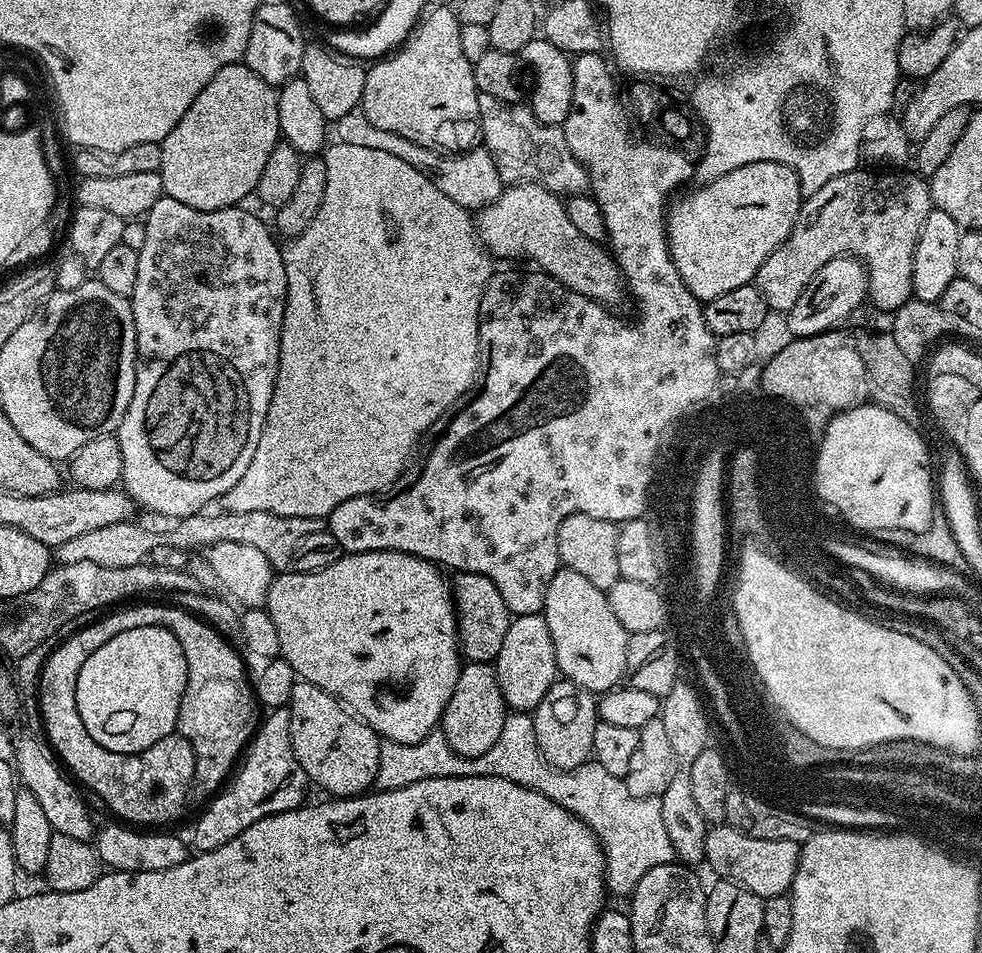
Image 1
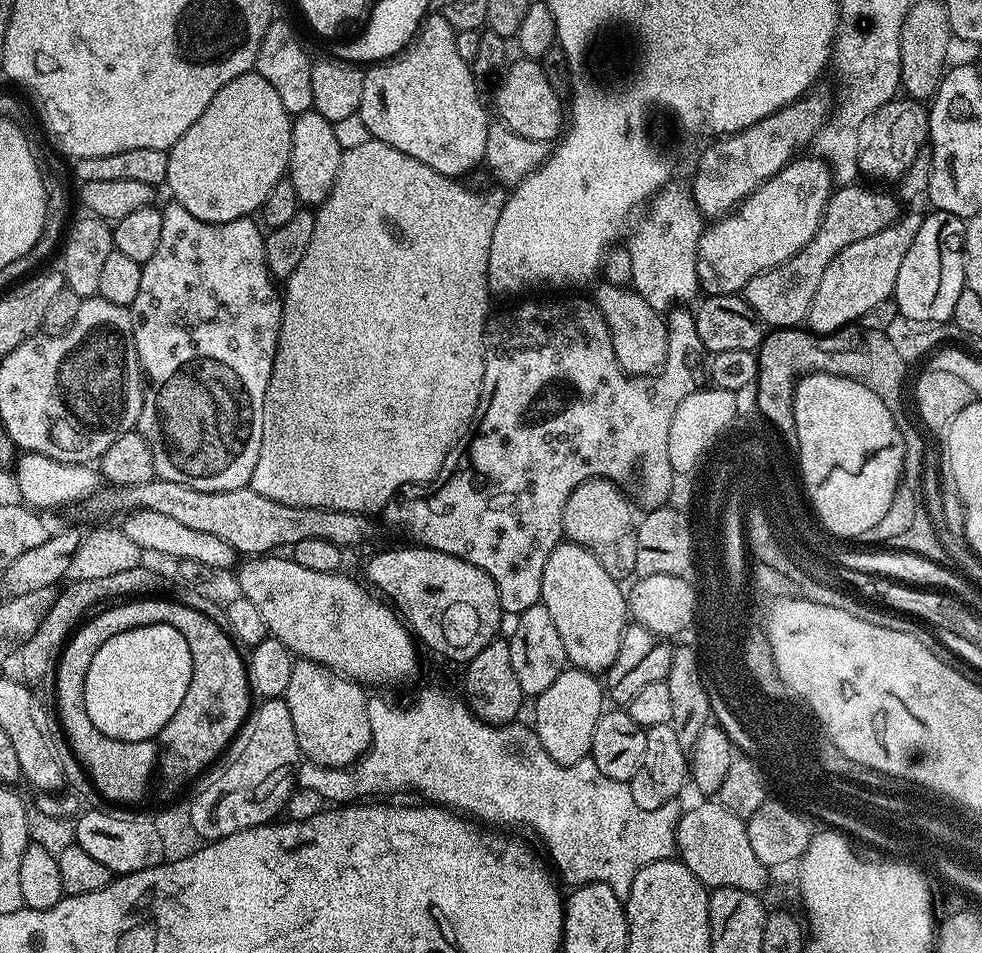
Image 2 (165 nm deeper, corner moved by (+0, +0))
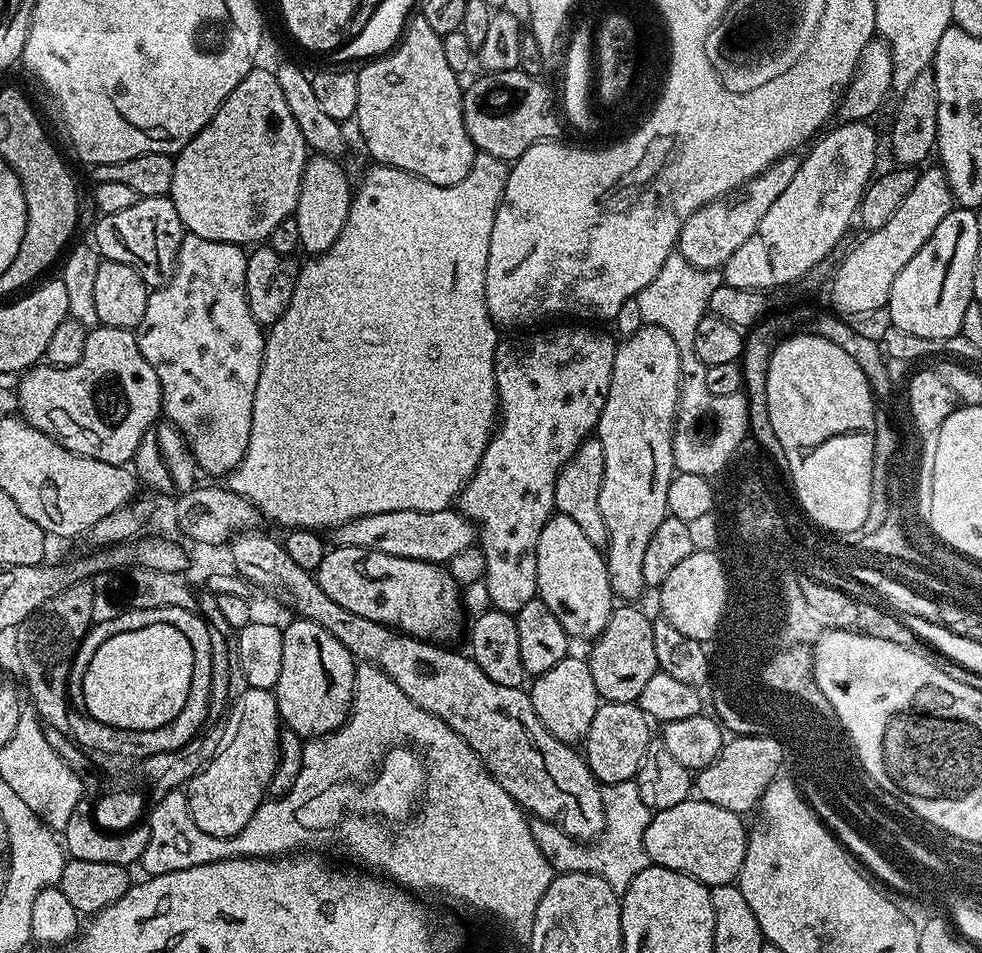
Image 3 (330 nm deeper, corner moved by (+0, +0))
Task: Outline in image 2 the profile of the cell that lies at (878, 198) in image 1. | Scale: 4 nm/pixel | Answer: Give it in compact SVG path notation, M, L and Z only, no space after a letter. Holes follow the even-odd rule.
M859 183L837 187L828 199L824 217L814 238L810 238L810 242L806 242L806 246L802 246L794 258L750 278L744 287L744 301L769 329L803 325L808 319L810 302L814 302L818 282L822 282L822 274L826 274L826 266L830 266L833 258L843 248L850 246L850 242L858 242L858 238L870 238L870 234L878 234L878 230L886 230L900 219L902 204L895 195L887 196L884 192L860 187Z

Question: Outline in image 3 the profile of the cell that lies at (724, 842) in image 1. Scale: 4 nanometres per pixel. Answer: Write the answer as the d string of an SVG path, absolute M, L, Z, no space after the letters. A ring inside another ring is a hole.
M689 798L678 802L678 806L670 806L661 812L652 812L652 820L646 826L644 835L644 849L655 867L685 872L690 878L709 886L731 884L740 875L748 845L749 829L746 824L744 828L740 820L743 820L741 813L722 810L722 806L714 806L714 802Z

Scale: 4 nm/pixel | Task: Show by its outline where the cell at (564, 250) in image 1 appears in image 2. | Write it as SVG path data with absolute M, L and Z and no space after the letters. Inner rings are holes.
M607 282L601 285L596 296L594 295L594 300L610 330L612 349L618 358L618 366L630 376L651 376L659 373L663 369L664 359L668 356L668 326L665 317L656 312L654 306L650 306L650 302L646 302L646 298L639 296L631 287L619 288Z

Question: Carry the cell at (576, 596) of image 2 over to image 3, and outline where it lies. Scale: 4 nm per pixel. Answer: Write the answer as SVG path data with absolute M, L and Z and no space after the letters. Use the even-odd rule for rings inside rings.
M553 514L542 526L542 534L538 534L538 578L536 579L538 599L550 606L550 611L558 622L562 622L562 630L573 640L591 642L602 634L606 622L614 607L614 593L608 577L608 561L605 553L582 534L580 527L570 518Z

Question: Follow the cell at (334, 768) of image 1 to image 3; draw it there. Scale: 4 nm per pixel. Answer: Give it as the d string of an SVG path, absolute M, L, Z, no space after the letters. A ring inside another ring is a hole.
M303 618L293 621L282 628L282 674L278 674L274 689L276 705L283 727L294 730L297 736L325 736L338 731L352 711L357 661L350 650L346 650L330 630L318 626L318 622Z

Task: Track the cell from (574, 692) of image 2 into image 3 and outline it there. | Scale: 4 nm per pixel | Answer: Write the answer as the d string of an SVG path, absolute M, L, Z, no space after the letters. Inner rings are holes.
M575 654L564 657L558 666L550 666L542 675L535 677L530 684L530 695L534 714L546 726L546 730L556 740L573 746L579 745L590 730L590 722L594 722L594 714L601 706L600 695L594 686L594 674L590 674L587 659L580 660Z

